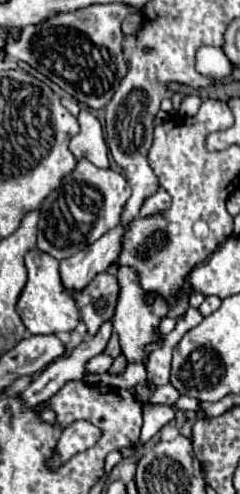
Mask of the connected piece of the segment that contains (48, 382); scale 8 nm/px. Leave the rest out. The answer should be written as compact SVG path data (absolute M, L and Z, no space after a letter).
M111 321L103 323L99 333L95 337L89 337L87 341L83 341L69 357L59 357L57 361L47 365L47 369L43 369L31 381L31 385L21 393L23 401L27 405L37 405L37 403L45 401L47 397L51 397L53 393L57 393L65 381L83 379L85 377L85 363L91 357L103 353L103 349L107 347L107 341L113 331L111 325L113 325Z

